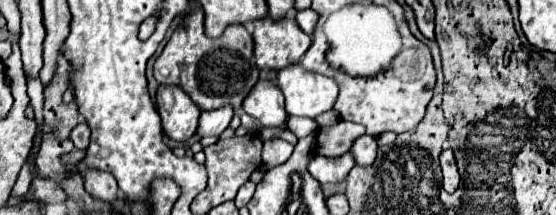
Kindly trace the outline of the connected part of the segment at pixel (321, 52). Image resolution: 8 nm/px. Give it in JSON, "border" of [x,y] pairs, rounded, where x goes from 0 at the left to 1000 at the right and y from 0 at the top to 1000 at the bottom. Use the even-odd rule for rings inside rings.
{"border":[[[718,84],[718,140],[725,140],[725,251],[710,270],[710,307],[696,326],[696,344],[682,344],[674,363],[631,363],[624,344],[610,344],[606,326],[592,316],[592,298],[581,279],[588,242],[588,195],[585,177],[570,177],[563,158],[559,223],[545,260],[545,307],[559,335],[574,335],[581,353],[595,353],[610,391],[610,456],[603,484],[603,512],[613,530],[617,558],[635,558],[646,567],[660,595],[664,633],[682,633],[685,614],[710,614],[725,623],[743,605],[764,540],[768,484],[779,456],[779,400],[782,400],[782,316],[779,316],[779,270],[772,223],[750,186],[728,84]]]}

